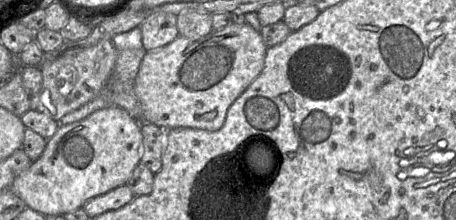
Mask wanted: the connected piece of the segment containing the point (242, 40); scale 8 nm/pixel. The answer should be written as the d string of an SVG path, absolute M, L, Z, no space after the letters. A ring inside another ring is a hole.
M230 23L199 38L178 36L171 43L145 53L134 80L134 93L141 106L141 122L149 122L165 130L194 128L219 130L230 105L248 88L264 67L267 52L262 36L247 23Z

